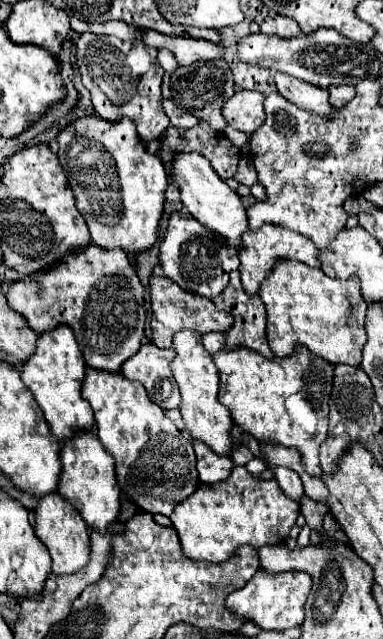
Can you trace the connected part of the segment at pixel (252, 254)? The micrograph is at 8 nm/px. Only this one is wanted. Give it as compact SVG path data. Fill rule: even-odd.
M263 224L259 228L259 232L247 232L243 236L243 242L245 242L245 248L239 252L239 260L241 260L239 272L241 272L241 282L243 282L245 292L251 296L259 292L259 286L265 282L267 274L273 270L277 260L297 260L297 262L303 262L303 264L313 266L313 268L321 266L317 246L307 238L299 238L297 232L291 232L291 230L281 228L281 226Z

